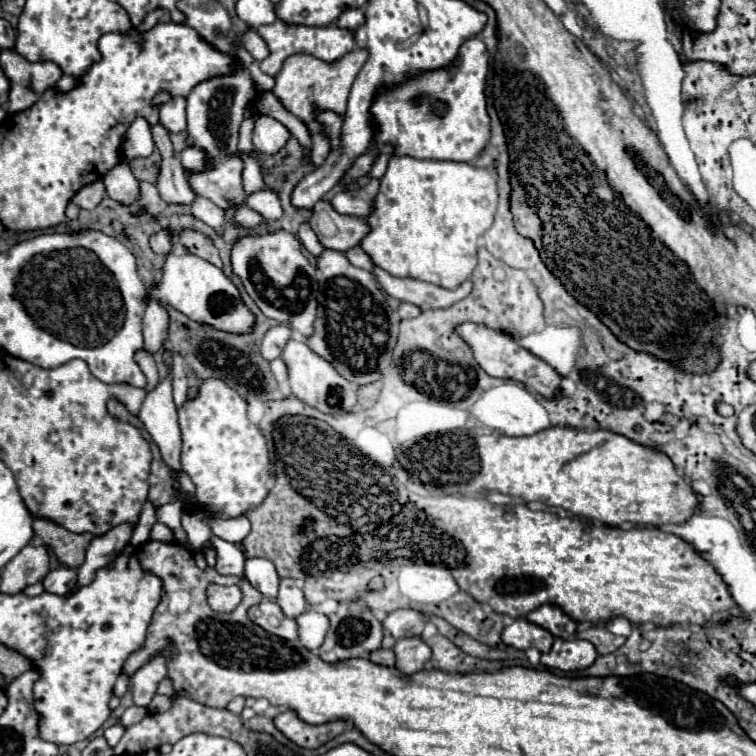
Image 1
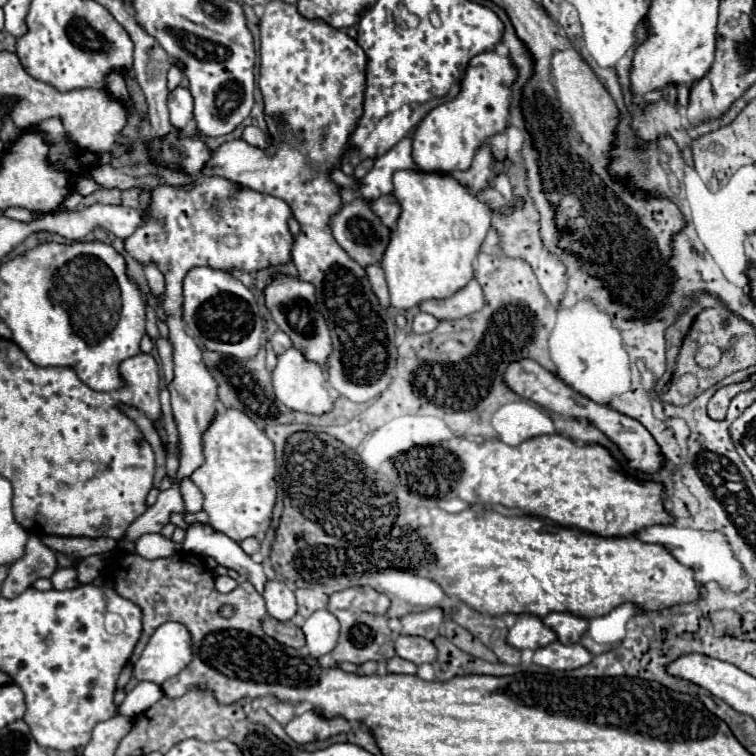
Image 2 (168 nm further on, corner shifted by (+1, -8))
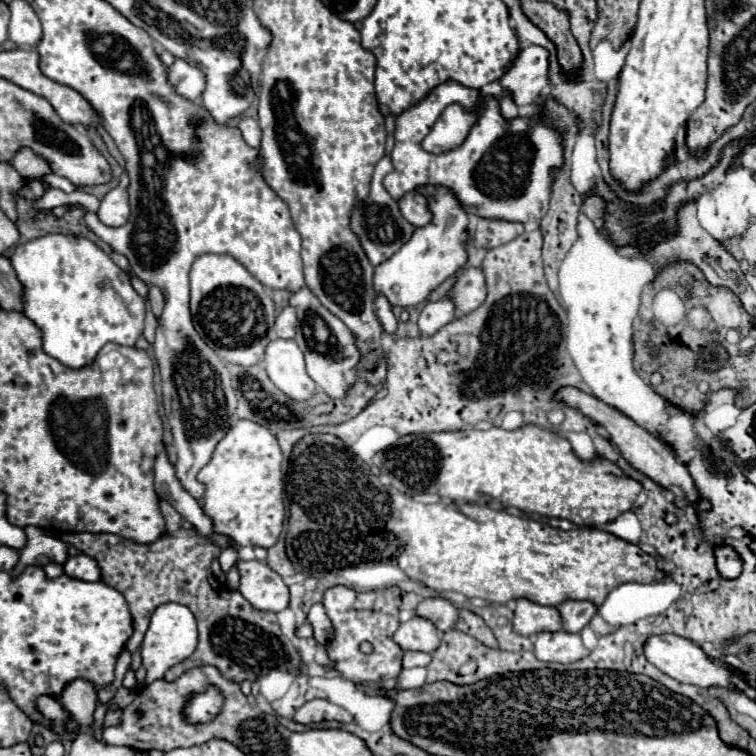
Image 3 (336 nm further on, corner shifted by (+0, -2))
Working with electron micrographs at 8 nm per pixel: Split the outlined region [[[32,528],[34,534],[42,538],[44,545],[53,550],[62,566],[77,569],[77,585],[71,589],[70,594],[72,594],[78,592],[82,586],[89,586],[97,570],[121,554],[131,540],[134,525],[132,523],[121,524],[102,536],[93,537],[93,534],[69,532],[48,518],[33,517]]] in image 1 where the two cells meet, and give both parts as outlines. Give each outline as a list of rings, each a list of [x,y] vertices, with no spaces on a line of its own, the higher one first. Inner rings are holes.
[[[33,517],[34,534],[53,550],[57,560],[66,568],[79,569],[85,560],[93,534],[69,532],[48,518]]]
[[[125,523],[102,536],[93,537],[87,547],[85,560],[77,569],[77,585],[71,589],[70,594],[78,592],[82,586],[89,586],[97,570],[121,554],[131,540],[133,529],[132,523]]]

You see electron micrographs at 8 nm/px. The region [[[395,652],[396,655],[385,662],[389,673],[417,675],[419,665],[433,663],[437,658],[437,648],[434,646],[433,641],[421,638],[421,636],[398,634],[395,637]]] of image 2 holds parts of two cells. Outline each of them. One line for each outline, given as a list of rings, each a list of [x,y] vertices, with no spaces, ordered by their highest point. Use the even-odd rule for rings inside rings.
[[[398,634],[395,637],[395,652],[400,658],[414,662],[416,665],[433,663],[437,658],[437,648],[433,641],[421,636]]]
[[[394,655],[393,658],[389,658],[385,662],[385,666],[389,673],[409,675],[417,675],[419,668],[419,665],[414,664],[414,662],[404,660],[404,658],[400,658],[400,656],[397,655]]]

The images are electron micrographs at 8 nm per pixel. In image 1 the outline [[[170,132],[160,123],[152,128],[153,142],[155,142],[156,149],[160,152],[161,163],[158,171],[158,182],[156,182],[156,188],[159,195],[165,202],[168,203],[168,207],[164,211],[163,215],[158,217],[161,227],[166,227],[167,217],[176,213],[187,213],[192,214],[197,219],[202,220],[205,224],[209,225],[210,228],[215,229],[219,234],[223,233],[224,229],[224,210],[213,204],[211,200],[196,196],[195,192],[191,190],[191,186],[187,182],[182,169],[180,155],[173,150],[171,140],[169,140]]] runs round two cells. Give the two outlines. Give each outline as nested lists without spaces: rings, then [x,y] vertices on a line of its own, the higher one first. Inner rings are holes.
[[[160,123],[152,128],[153,142],[161,155],[156,188],[168,205],[192,204],[196,194],[187,182],[180,155],[173,150],[169,134]]]
[[[196,196],[192,204],[188,205],[168,205],[163,215],[158,217],[161,227],[166,227],[167,217],[176,213],[192,214],[197,219],[202,220],[210,228],[215,229],[219,234],[223,233],[224,229],[224,210],[213,204],[211,200]]]

